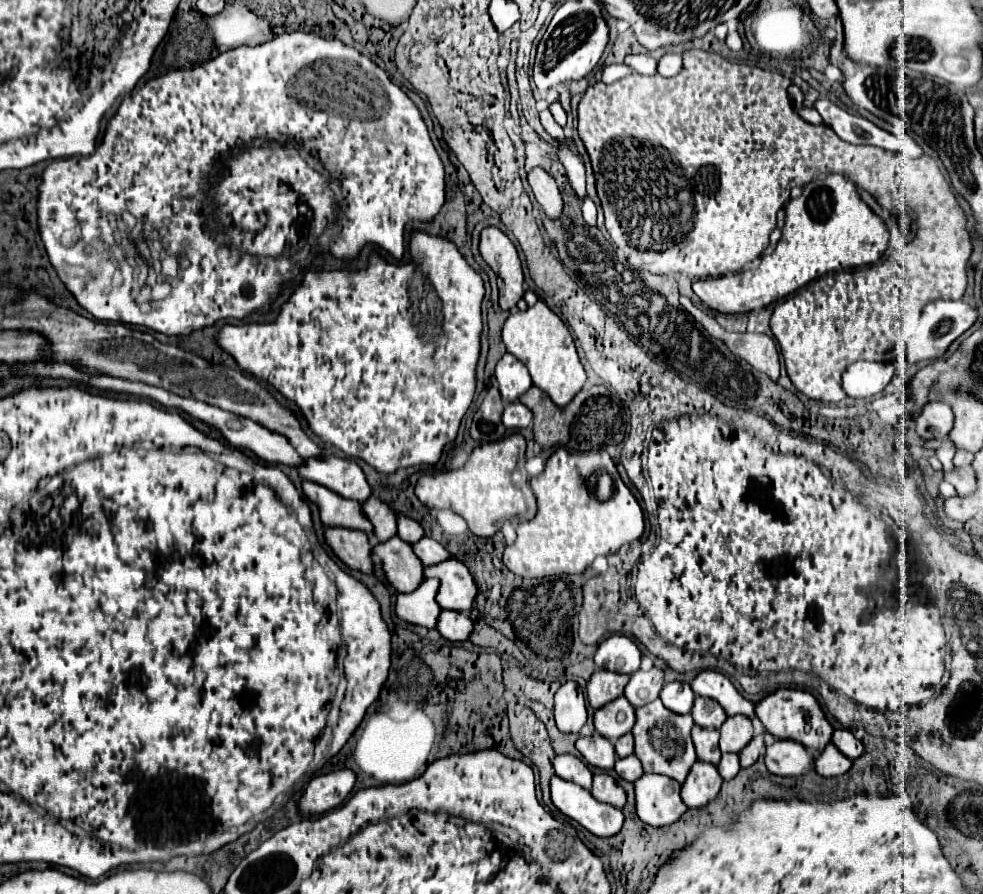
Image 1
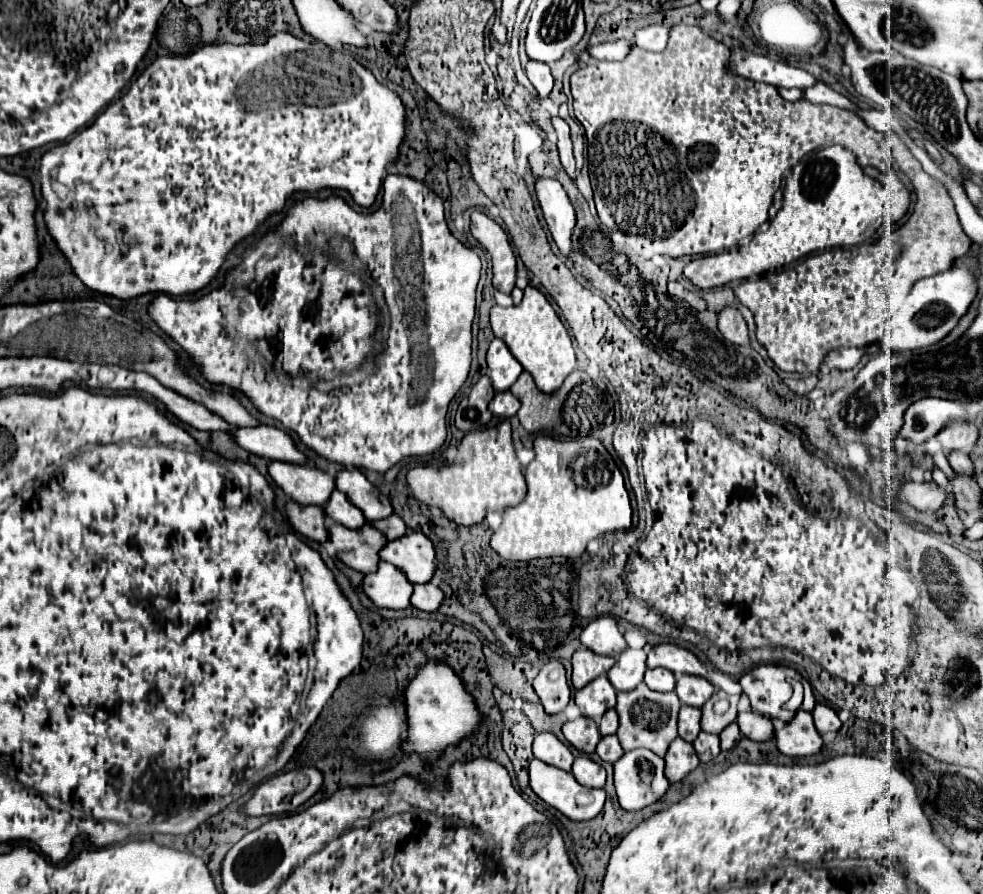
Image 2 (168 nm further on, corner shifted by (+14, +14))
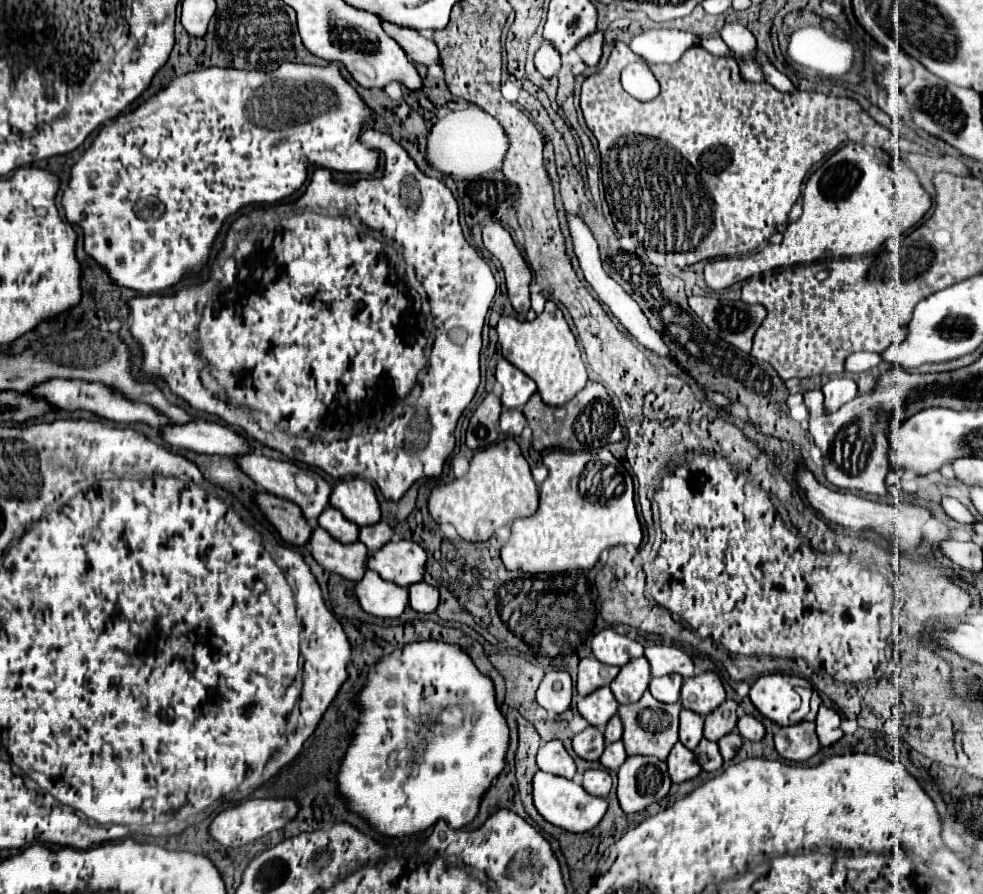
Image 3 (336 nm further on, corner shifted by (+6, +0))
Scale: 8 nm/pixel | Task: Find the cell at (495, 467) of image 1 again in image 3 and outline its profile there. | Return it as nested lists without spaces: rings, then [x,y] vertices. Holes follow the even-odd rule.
[[[512,438],[478,450],[464,478],[436,486],[430,496],[428,510],[436,522],[452,524],[460,538],[468,542],[488,540],[496,528],[512,524],[518,518],[528,518],[538,510],[538,488],[530,466]]]

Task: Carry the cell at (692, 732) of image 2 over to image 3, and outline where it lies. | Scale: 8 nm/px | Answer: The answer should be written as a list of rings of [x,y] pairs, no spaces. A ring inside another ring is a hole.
[[[686,708],[680,710],[680,742],[688,750],[694,750],[698,746],[698,742],[702,740],[702,726],[704,726],[702,716],[698,716]]]

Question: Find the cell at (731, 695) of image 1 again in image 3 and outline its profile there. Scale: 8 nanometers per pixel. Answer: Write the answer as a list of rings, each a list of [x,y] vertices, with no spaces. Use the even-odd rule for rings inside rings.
[[[664,644],[648,646],[644,656],[650,662],[652,676],[666,676],[666,674],[672,674],[672,672],[676,672],[680,676],[694,674],[694,664],[692,664],[690,656],[684,654],[676,646],[664,646]]]

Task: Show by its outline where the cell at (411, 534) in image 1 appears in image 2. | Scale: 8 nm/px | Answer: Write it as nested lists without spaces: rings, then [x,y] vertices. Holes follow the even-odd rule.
[[[340,470],[336,476],[336,488],[350,496],[352,504],[358,506],[366,520],[378,522],[394,514],[390,498],[384,496],[378,488],[374,488],[360,470]]]

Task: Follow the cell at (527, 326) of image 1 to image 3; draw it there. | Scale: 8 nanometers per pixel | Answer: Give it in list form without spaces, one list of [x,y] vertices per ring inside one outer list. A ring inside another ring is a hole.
[[[552,300],[546,302],[546,310],[532,322],[528,320],[520,322],[516,318],[500,318],[496,330],[502,356],[536,382],[538,392],[546,404],[562,406],[570,402],[586,386],[588,374],[582,362],[580,348],[576,344],[574,334],[568,328],[562,310]]]

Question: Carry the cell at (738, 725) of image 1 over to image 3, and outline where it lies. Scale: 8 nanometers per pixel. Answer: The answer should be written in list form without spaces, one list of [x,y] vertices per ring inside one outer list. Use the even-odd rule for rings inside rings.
[[[726,700],[714,712],[710,712],[704,720],[704,738],[718,742],[718,738],[732,732],[736,728],[736,720],[738,720],[736,708],[738,708],[738,704],[734,700]]]

